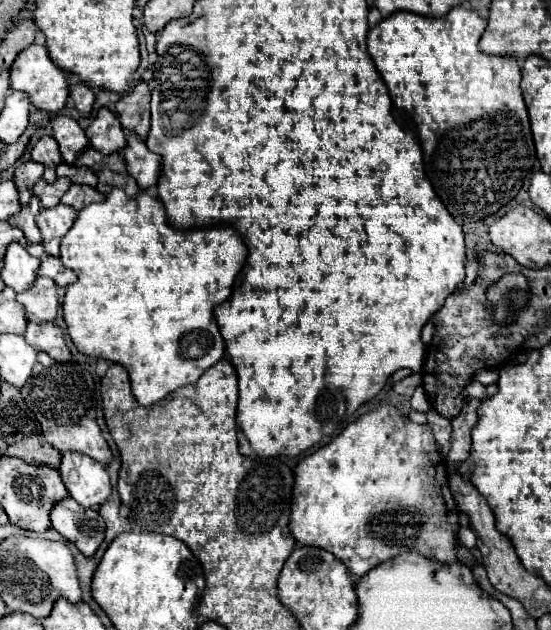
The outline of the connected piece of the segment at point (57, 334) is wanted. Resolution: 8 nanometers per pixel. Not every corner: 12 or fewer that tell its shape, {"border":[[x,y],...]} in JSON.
{"border":[[28,322],[24,340],[54,360],[70,360],[54,322]]}

